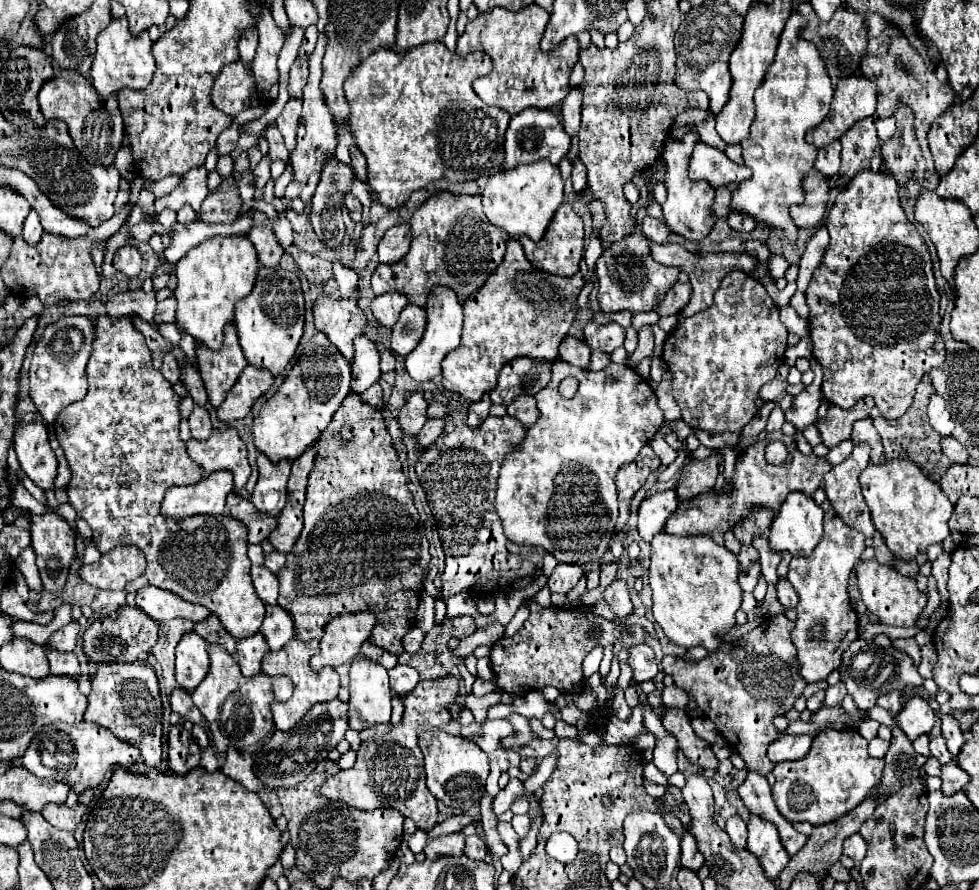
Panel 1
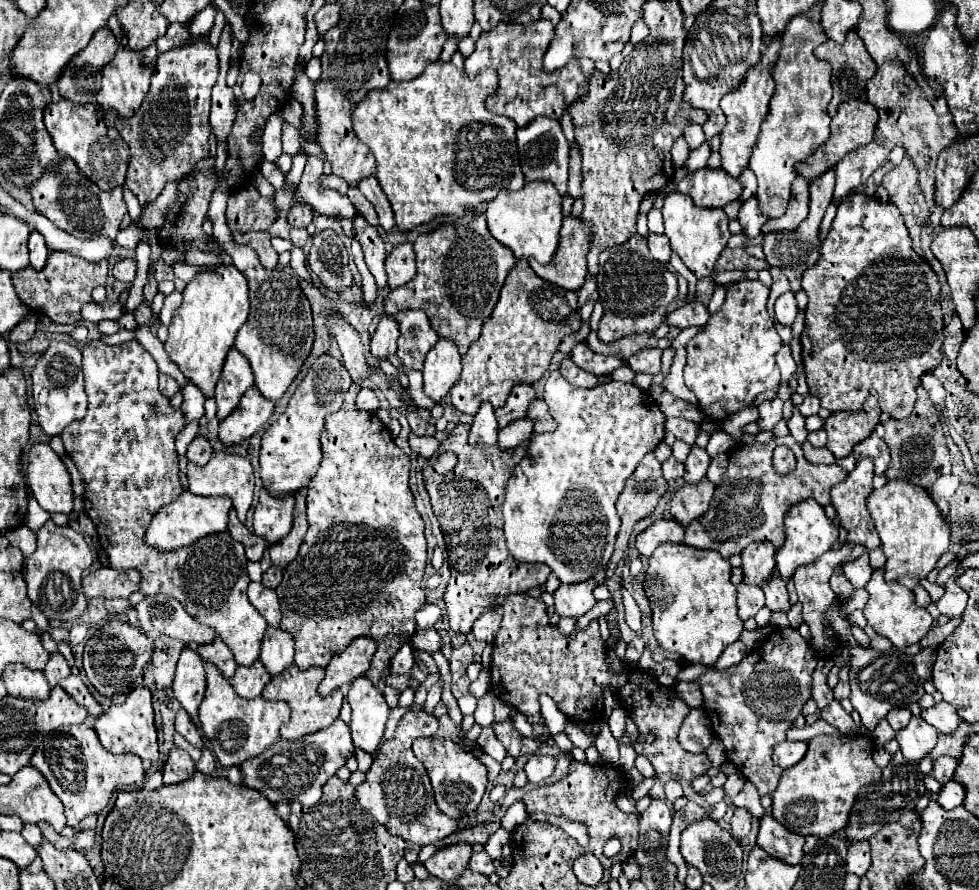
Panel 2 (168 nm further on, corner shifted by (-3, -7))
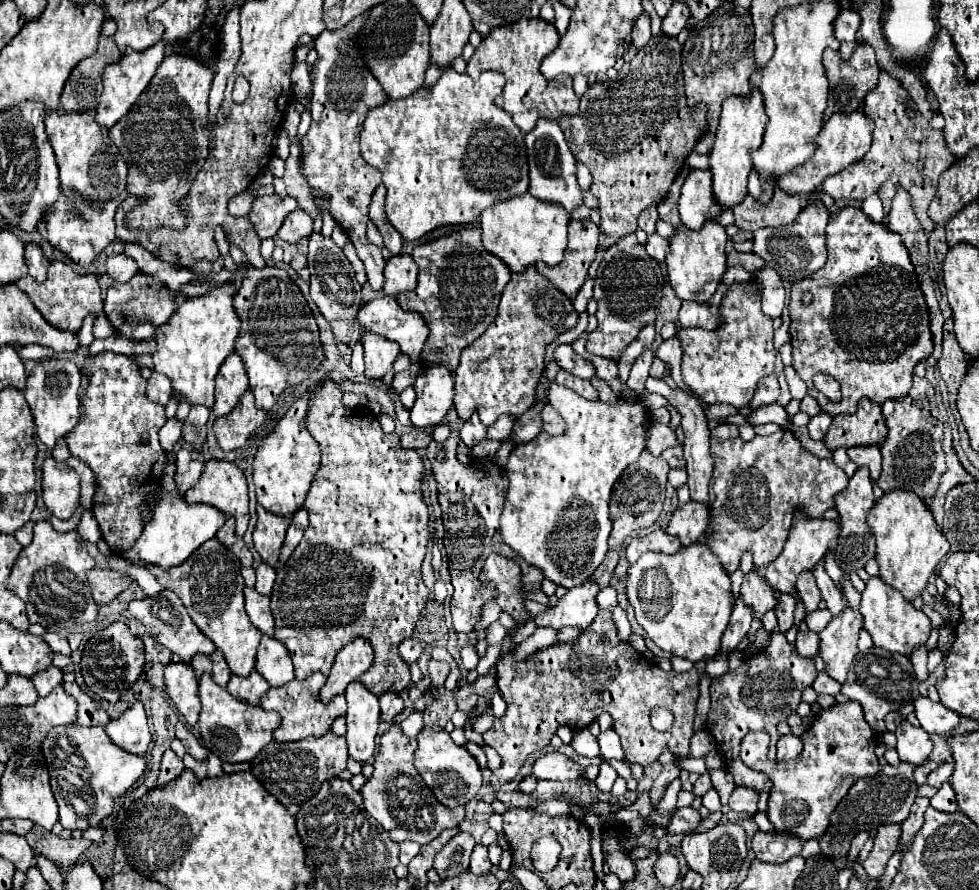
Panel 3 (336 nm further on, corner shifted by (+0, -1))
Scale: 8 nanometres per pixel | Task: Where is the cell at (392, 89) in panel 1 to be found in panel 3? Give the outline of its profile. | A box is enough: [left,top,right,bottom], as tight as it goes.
[359,68,529,240]

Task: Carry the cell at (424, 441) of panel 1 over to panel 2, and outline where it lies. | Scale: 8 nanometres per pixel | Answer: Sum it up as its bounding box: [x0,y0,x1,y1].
[408,434,440,458]

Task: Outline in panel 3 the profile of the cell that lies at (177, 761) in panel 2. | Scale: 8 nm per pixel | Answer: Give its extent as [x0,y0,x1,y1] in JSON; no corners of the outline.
[157,748,185,786]

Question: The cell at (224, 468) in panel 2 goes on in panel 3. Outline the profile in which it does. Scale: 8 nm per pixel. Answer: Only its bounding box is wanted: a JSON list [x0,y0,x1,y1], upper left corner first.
[183,460,249,536]

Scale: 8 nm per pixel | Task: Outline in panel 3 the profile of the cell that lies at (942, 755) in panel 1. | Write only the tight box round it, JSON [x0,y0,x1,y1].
[927,762,953,788]

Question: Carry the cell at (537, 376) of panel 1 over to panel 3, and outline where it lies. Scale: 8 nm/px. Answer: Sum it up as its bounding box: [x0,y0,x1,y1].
[487,414,513,440]

